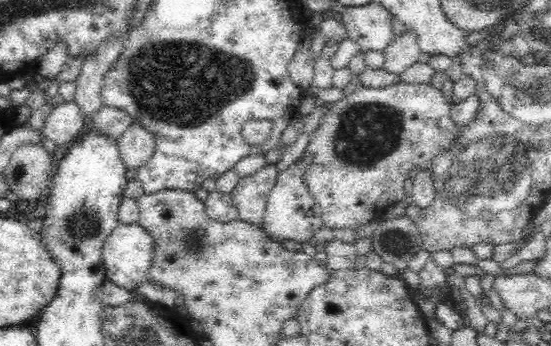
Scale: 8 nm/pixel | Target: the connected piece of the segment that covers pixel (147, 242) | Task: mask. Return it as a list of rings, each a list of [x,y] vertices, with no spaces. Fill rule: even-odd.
[[[119,224],[115,231],[105,240],[102,248],[103,267],[106,278],[127,291],[136,291],[147,280],[148,272],[154,258],[153,236],[139,224]]]

